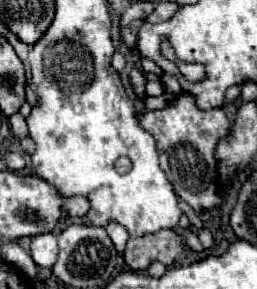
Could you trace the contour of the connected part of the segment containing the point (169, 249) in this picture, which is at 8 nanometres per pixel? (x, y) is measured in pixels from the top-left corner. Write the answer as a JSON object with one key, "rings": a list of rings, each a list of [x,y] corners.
{"rings":[[[160,230],[156,234],[128,240],[124,262],[134,270],[146,270],[150,262],[172,266],[182,252],[182,238],[174,230]]]}

